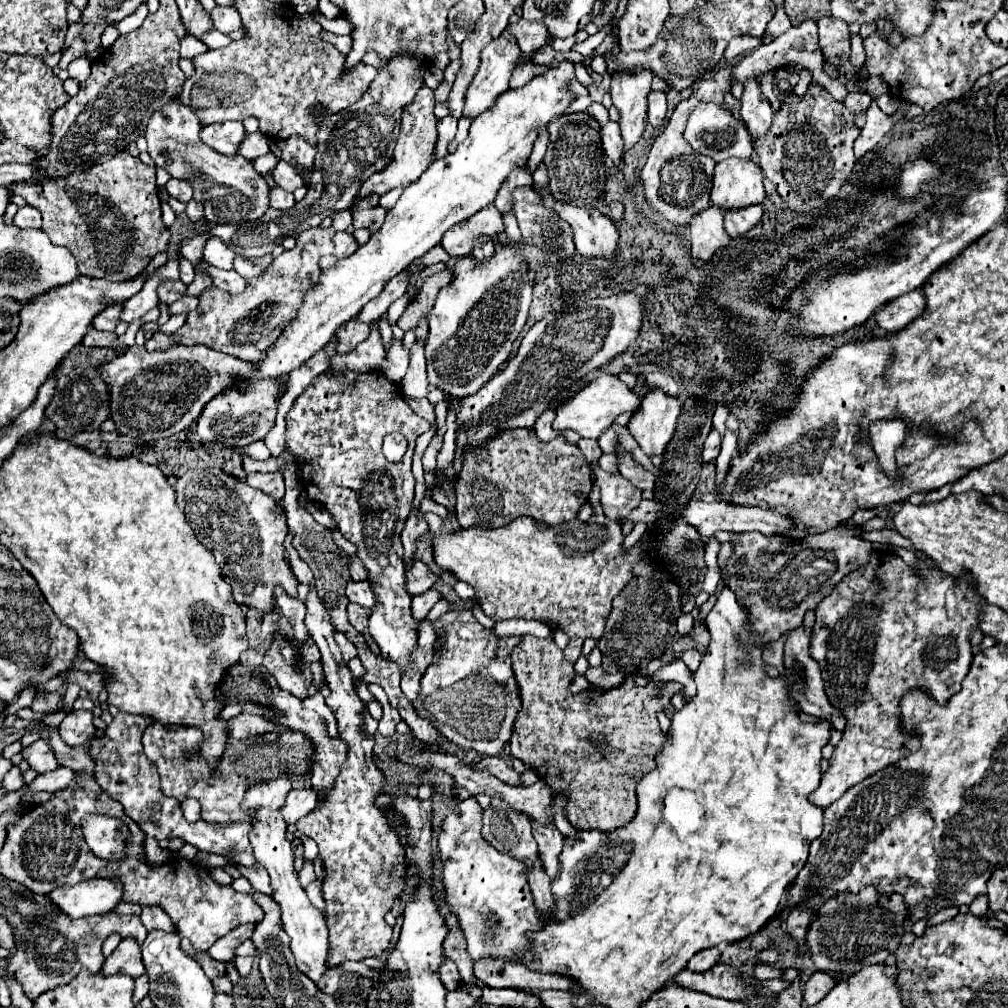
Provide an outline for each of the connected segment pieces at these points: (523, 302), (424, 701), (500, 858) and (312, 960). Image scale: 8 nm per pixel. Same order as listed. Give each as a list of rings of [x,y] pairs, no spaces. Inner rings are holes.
[[[503,243],[495,249],[493,257],[483,263],[461,257],[451,271],[451,283],[439,291],[429,313],[425,357],[429,383],[453,399],[463,399],[477,393],[509,357],[511,345],[527,321],[533,283],[529,279],[529,263],[513,243]],[[465,301],[471,305],[471,313],[467,315]]]
[[[467,609],[447,611],[433,625],[435,625],[437,637],[443,637],[445,643],[443,643],[441,653],[435,653],[427,673],[421,679],[419,699],[413,701],[413,709],[417,711],[419,717],[429,719],[431,725],[439,733],[443,733],[443,737],[457,743],[461,749],[465,749],[465,751],[473,749],[473,751],[483,753],[483,755],[497,755],[507,745],[515,717],[517,717],[517,711],[519,711],[517,681],[515,681],[515,675],[513,675],[513,669],[511,669],[511,661],[501,657],[501,651],[511,651],[511,647],[515,647],[515,643],[519,643],[519,637],[497,639],[497,635],[491,629],[483,627],[473,617],[473,613],[467,611]],[[477,689],[487,689],[487,695],[483,695],[483,699],[481,699]]]
[[[467,797],[455,805],[455,809],[443,821],[439,833],[439,849],[441,849],[441,863],[443,863],[443,883],[447,895],[447,907],[451,913],[459,917],[461,929],[467,939],[467,951],[475,957],[503,957],[507,961],[517,961],[515,951],[529,947],[525,933],[539,929],[543,923],[543,915],[535,909],[531,889],[527,885],[523,863],[515,861],[515,857],[507,857],[499,853],[495,847],[487,845],[479,835],[479,827],[483,825],[483,809],[475,797]]]
[[[277,777],[277,779],[269,779],[269,781],[259,781],[255,785],[251,785],[241,801],[243,811],[253,813],[251,815],[251,833],[249,833],[249,841],[253,847],[253,857],[267,869],[269,877],[271,877],[271,887],[273,887],[273,899],[277,901],[277,905],[281,907],[281,921],[283,921],[283,929],[285,933],[291,937],[291,951],[295,955],[295,963],[297,969],[307,975],[313,981],[319,981],[319,977],[327,971],[325,967],[325,959],[327,959],[327,925],[323,923],[323,913],[311,905],[311,901],[307,899],[301,883],[299,883],[299,875],[293,867],[293,845],[287,839],[287,823],[281,817],[279,809],[285,805],[285,797],[287,793],[293,789],[289,777]]]

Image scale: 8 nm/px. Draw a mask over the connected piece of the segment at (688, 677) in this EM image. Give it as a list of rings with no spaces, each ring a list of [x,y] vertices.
[[[681,659],[671,661],[669,665],[651,673],[651,681],[677,681],[683,686],[681,693],[689,698],[696,695],[696,684],[690,670]]]

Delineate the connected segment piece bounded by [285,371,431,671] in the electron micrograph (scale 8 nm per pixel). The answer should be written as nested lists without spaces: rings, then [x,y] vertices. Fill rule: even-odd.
[[[381,371],[321,373],[295,399],[285,421],[287,421],[285,443],[287,443],[287,449],[299,459],[297,463],[299,463],[309,499],[313,503],[321,503],[329,511],[341,535],[357,547],[357,557],[367,569],[367,581],[371,583],[371,589],[377,599],[377,605],[369,617],[369,635],[379,645],[381,655],[391,661],[397,661],[401,671],[405,671],[409,667],[411,653],[417,647],[417,631],[415,631],[417,621],[411,617],[411,595],[403,589],[405,565],[403,565],[401,531],[413,503],[415,477],[411,473],[411,461],[413,461],[415,441],[421,433],[429,431],[431,425],[429,421],[425,421],[423,417],[411,411],[411,407],[401,399],[397,385],[391,383]],[[389,433],[401,433],[409,443],[407,453],[399,463],[389,463],[381,451],[383,439]]]

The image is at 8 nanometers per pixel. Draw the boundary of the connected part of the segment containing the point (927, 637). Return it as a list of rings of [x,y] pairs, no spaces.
[[[871,553],[871,561],[863,567],[863,569],[857,569],[855,573],[849,573],[833,591],[831,595],[827,595],[815,609],[817,617],[815,617],[815,627],[813,627],[813,639],[811,639],[811,657],[821,665],[821,673],[823,673],[823,683],[825,683],[825,693],[827,693],[827,699],[829,703],[839,709],[843,713],[843,717],[847,719],[847,725],[843,729],[843,737],[841,737],[841,743],[835,747],[831,759],[829,759],[829,769],[825,771],[823,779],[821,779],[821,785],[819,789],[815,789],[811,795],[809,795],[809,801],[821,809],[829,807],[833,801],[837,801],[839,797],[843,797],[843,793],[861,783],[863,779],[875,775],[877,771],[897,763],[901,757],[907,757],[909,753],[913,753],[913,749],[919,747],[917,741],[907,741],[901,733],[899,733],[899,701],[903,697],[903,693],[907,691],[913,691],[913,689],[925,689],[939,705],[945,705],[949,701],[951,695],[955,695],[959,689],[961,689],[961,681],[965,679],[965,675],[969,673],[969,667],[971,667],[971,641],[969,641],[969,633],[971,633],[971,627],[977,627],[979,625],[979,605],[983,603],[983,597],[977,597],[977,593],[973,591],[973,587],[969,585],[969,577],[967,579],[951,579],[949,575],[943,575],[943,571],[933,571],[933,569],[927,569],[927,565],[919,563],[919,573],[913,573],[897,555],[893,553]]]

